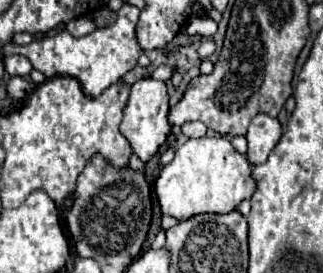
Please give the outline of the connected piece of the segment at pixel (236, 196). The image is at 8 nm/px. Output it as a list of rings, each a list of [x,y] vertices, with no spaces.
[[[203,136],[187,140],[177,152],[173,162],[161,168],[155,180],[155,194],[165,216],[187,220],[197,214],[229,214],[241,200],[251,198],[255,182],[251,178],[251,164],[245,156],[235,152],[231,142],[223,136]]]

